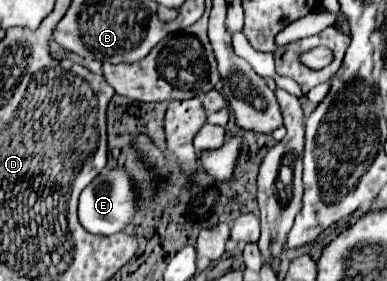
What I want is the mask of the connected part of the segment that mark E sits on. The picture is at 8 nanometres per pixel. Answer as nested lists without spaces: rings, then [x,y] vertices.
[[[104,169],[80,195],[80,223],[94,235],[112,235],[124,229],[134,211],[134,189],[126,173]]]

